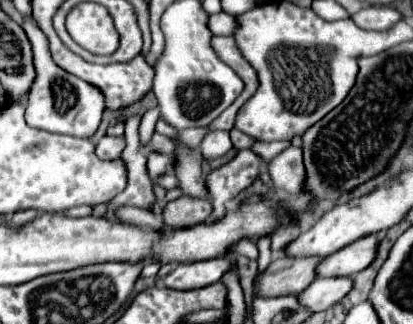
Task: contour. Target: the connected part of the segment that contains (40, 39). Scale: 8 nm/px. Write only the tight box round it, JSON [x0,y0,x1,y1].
[24,16,106,138]

